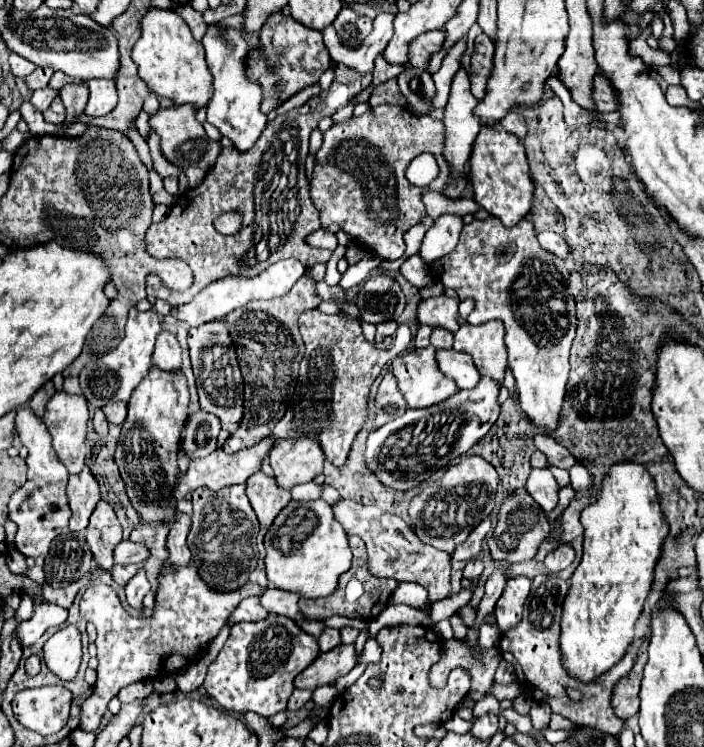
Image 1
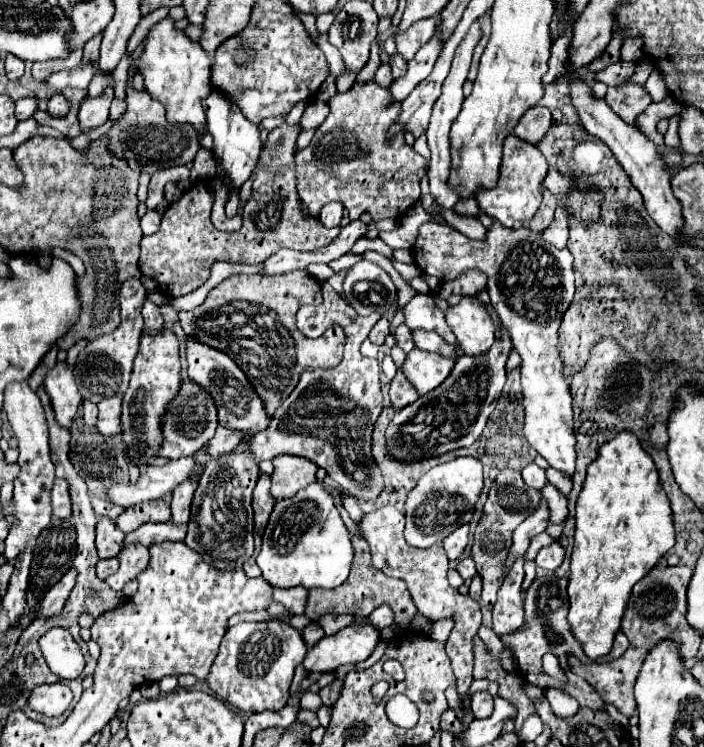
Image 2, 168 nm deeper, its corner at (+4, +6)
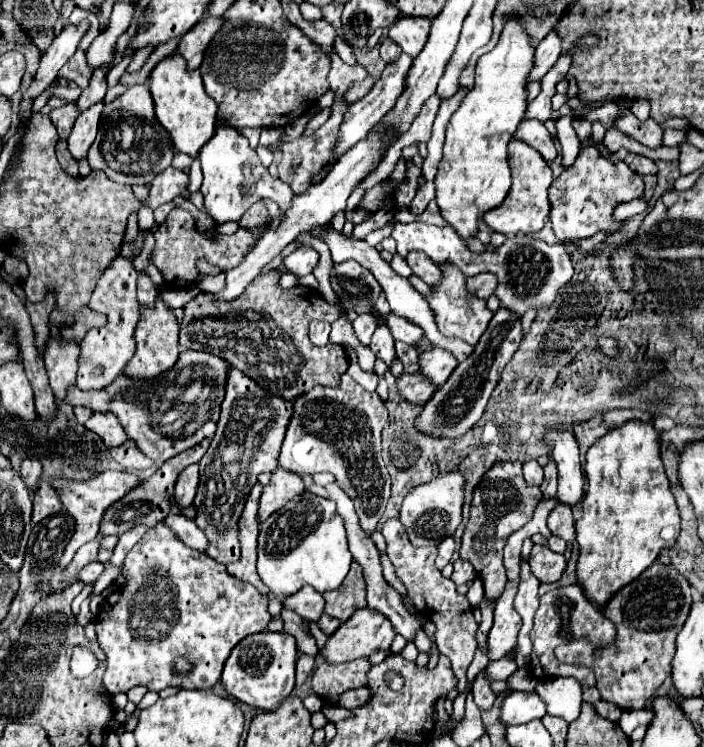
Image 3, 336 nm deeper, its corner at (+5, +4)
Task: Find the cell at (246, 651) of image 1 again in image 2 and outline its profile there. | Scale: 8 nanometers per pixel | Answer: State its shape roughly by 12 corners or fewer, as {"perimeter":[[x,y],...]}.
{"perimeter":[[286,621],[224,633],[206,683],[240,711],[280,711],[308,647]]}

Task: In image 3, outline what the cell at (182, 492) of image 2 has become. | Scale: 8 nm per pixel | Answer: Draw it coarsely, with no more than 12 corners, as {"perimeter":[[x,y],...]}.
{"perimeter":[[199,465],[181,471],[175,483],[179,509],[193,503],[200,483]]}

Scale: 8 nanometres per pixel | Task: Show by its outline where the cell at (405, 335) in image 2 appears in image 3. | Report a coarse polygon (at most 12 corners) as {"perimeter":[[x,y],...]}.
{"perimeter":[[395,345],[397,359],[405,371],[419,371],[419,351],[415,347]]}

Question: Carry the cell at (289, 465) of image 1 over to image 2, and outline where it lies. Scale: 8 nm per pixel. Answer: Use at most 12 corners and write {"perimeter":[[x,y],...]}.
{"perimeter":[[306,457],[272,459],[270,493],[278,501],[316,481]]}

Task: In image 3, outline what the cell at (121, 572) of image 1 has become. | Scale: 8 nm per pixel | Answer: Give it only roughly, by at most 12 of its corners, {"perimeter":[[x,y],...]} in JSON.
{"perimeter":[[99,561],[87,563],[79,571],[79,581],[95,583],[105,565]]}

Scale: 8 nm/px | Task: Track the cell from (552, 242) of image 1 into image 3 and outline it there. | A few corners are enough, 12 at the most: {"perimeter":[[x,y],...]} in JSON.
{"perimeter":[[585,147],[549,187],[557,239],[619,231],[643,177]]}

